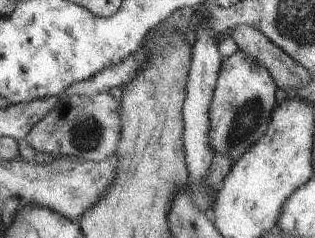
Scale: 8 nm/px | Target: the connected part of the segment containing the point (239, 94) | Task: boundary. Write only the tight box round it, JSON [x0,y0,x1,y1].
[209,51,278,163]

